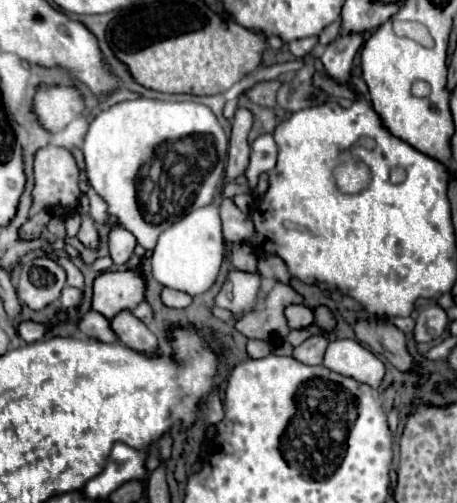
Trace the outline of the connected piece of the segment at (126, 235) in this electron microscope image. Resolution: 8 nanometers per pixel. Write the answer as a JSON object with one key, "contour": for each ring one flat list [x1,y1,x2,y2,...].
{"contour":[[116,227,108,235,110,257,112,257,112,261,116,265,124,265,130,259,134,245,136,245,136,237,128,229,124,229,124,227]]}

